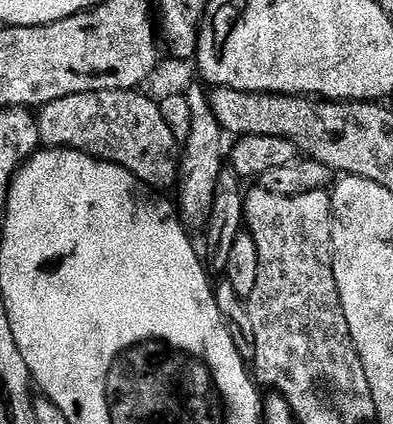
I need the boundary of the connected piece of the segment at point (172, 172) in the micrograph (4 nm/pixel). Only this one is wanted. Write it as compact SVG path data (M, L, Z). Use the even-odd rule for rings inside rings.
M116 90L113 92L82 92L57 98L38 109L39 143L49 148L72 148L75 152L84 152L96 156L98 160L108 160L119 164L125 170L159 194L167 194L179 183L179 165L181 163L181 144L173 138L173 130L165 126L161 118L159 100L150 100L142 96L139 90Z

